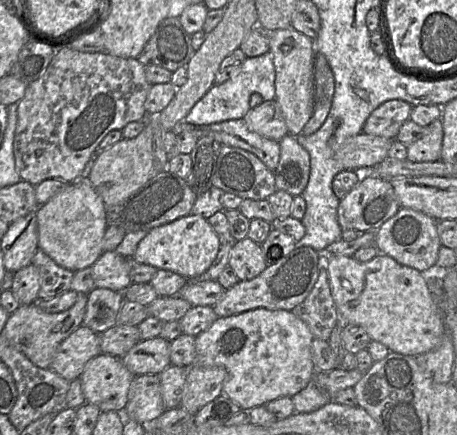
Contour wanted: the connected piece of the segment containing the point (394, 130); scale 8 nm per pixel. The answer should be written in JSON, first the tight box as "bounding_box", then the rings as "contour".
{"bounding_box":[362,99,413,140],"contour":[[[393,99],[382,103],[367,118],[362,133],[394,140],[404,122],[410,119],[413,106]]]}

